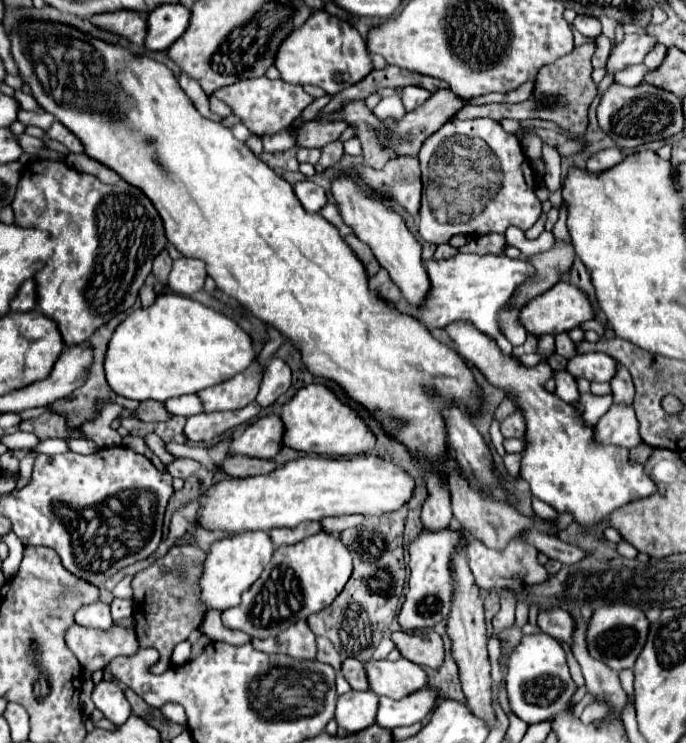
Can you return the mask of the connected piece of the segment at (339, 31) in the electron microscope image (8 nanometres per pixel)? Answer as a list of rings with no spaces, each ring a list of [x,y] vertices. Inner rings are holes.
[[[312,11],[304,25],[294,29],[282,41],[274,57],[274,65],[280,71],[282,81],[290,85],[316,85],[322,87],[328,95],[340,93],[372,71],[368,47],[360,33],[348,21],[332,17],[326,11]]]

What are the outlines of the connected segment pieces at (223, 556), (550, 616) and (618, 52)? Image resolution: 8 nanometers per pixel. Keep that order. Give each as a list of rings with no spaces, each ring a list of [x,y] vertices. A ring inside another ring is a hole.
[[[248,531],[214,541],[204,561],[204,573],[200,579],[200,587],[202,587],[200,599],[208,605],[208,609],[218,609],[218,611],[238,605],[240,595],[260,577],[264,567],[270,563],[274,551],[276,547],[270,535],[264,531]]]
[[[548,609],[546,613],[538,613],[538,625],[542,631],[552,635],[560,643],[572,647],[576,619],[570,613],[566,613],[564,609]]]
[[[638,33],[626,35],[622,43],[614,45],[606,69],[612,71],[612,73],[616,73],[616,71],[622,69],[624,65],[642,63],[642,59],[646,57],[646,53],[650,53],[650,49],[654,49],[656,43],[658,43],[658,41],[656,41],[656,37],[652,37],[652,35],[638,35]]]

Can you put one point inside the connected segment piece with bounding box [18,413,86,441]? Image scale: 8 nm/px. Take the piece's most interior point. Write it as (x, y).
(49, 425)

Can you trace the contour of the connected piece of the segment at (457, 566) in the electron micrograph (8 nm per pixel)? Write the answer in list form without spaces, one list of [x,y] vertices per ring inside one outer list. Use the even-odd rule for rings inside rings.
[[[460,549],[454,557],[454,575],[456,575],[456,595],[454,595],[454,605],[448,617],[448,635],[452,639],[452,655],[460,667],[460,681],[462,681],[462,691],[466,695],[466,703],[470,703],[470,709],[478,713],[490,727],[496,723],[496,715],[492,709],[492,679],[490,679],[490,661],[488,661],[488,637],[486,637],[486,623],[484,623],[484,605],[480,597],[480,589],[474,583],[474,575],[468,569],[466,561],[466,551]]]

